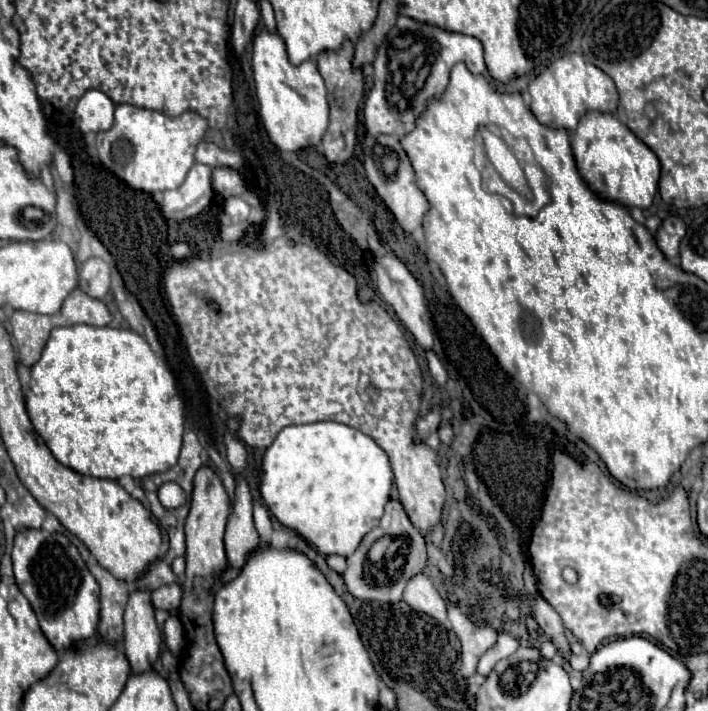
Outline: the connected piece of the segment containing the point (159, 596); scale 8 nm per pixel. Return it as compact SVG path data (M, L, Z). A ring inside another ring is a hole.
M169 584L169 586L161 586L161 588L153 590L155 608L163 608L163 610L177 608L181 604L181 598L183 598L183 586L181 584Z

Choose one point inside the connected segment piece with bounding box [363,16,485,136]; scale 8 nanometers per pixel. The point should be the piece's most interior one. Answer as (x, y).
(412, 65)

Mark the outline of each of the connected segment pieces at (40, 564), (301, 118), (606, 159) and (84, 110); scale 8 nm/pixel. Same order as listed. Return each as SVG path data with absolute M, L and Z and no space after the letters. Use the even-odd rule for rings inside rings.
M23 528L15 536L15 546L13 546L13 570L15 570L15 580L21 592L27 596L31 602L39 626L47 640L55 646L55 650L65 650L73 648L81 640L91 640L97 634L97 622L99 622L99 584L87 570L79 550L69 542L69 538L61 532L47 532L39 528L33 532L33 528Z
M267 28L257 30L253 38L253 76L257 86L257 98L259 98L259 116L263 120L263 126L271 138L271 142L285 152L295 152L299 148L317 146L329 126L329 106L327 106L327 90L323 84L323 78L317 70L317 64L313 60L305 60L299 66L291 64L285 52L285 42L277 32L269 32Z
M587 112L581 116L573 137L571 147L577 168L587 184L605 200L621 202L623 206L649 208L657 192L659 182L659 160L655 152L643 144L623 122L613 114Z
M87 90L77 102L73 124L85 134L109 130L113 124L113 110L115 102L109 96L101 90Z

